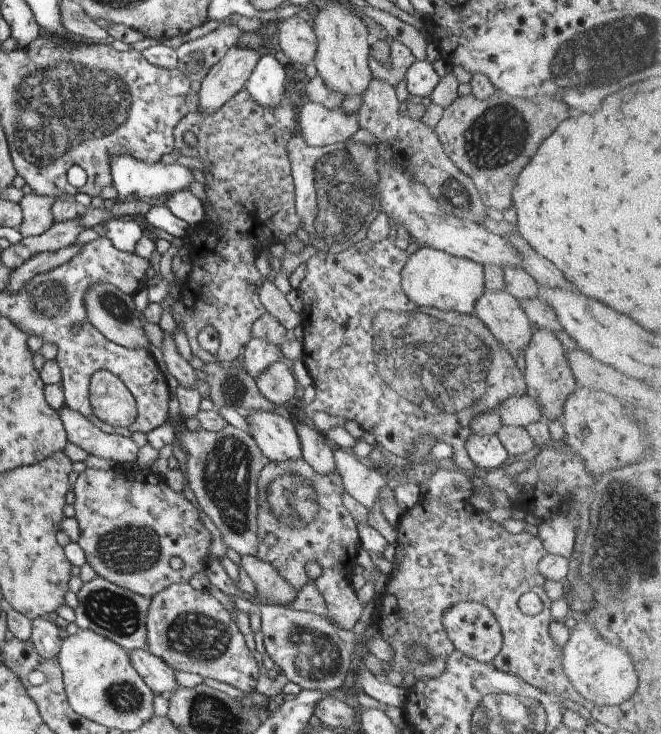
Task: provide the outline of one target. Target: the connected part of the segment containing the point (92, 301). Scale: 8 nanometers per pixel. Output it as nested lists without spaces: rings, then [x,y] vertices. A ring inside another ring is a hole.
[[[95,282],[87,286],[84,296],[81,296],[83,308],[85,308],[85,318],[87,322],[93,326],[98,332],[101,332],[107,340],[125,346],[125,348],[139,348],[148,353],[149,342],[143,328],[141,328],[141,320],[139,314],[135,310],[132,302],[132,294],[125,294],[118,291],[110,283]]]

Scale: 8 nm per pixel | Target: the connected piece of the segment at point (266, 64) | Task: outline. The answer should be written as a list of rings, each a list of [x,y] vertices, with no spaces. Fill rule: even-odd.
[[[271,53],[265,54],[257,60],[243,89],[255,104],[271,110],[281,102],[279,98],[285,93],[285,69]]]

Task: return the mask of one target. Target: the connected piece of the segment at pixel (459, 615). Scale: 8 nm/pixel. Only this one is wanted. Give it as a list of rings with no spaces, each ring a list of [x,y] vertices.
[[[459,602],[447,608],[441,616],[441,624],[453,649],[476,662],[492,663],[501,649],[502,637],[493,614],[477,602]]]

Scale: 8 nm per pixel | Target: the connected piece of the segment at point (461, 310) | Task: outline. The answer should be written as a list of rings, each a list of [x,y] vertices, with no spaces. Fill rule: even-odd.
[[[420,247],[409,256],[400,273],[400,286],[403,294],[416,306],[461,315],[474,313],[475,300],[485,290],[481,265],[429,247]]]

